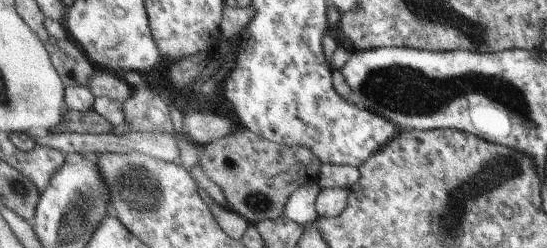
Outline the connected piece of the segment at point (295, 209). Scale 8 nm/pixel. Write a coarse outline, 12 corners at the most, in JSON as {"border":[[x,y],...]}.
{"border":[[311,183],[293,192],[285,217],[303,226],[319,218],[320,191]]}

